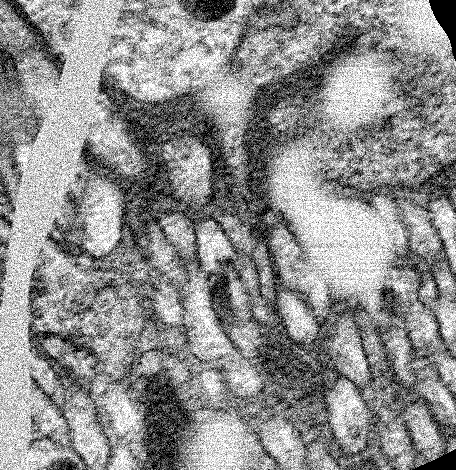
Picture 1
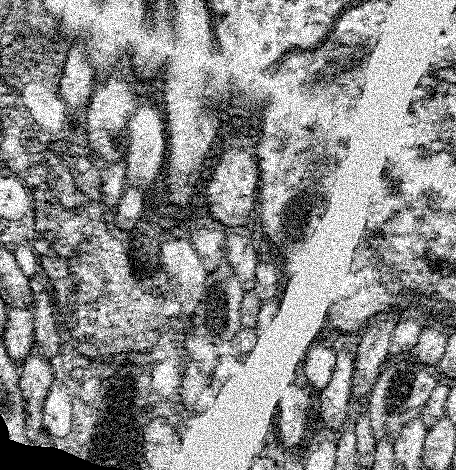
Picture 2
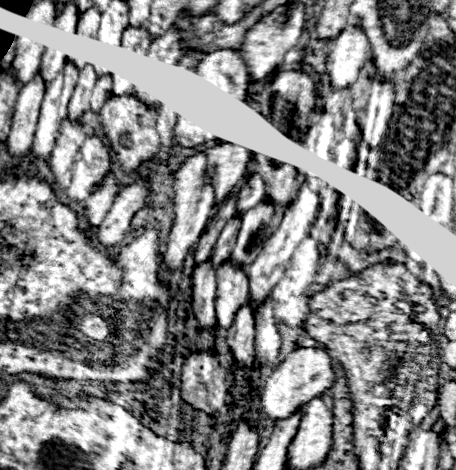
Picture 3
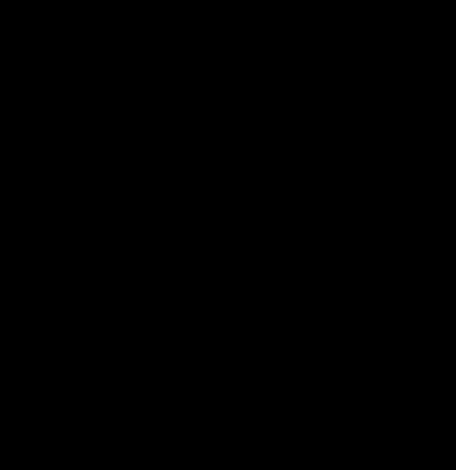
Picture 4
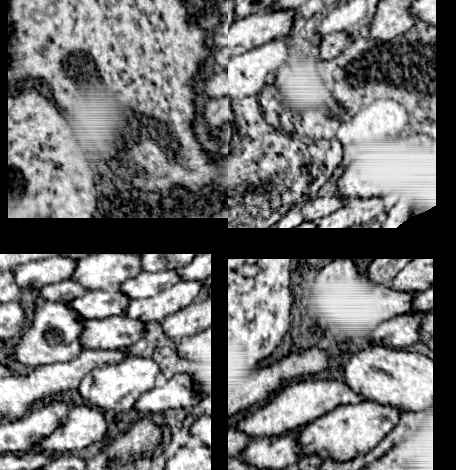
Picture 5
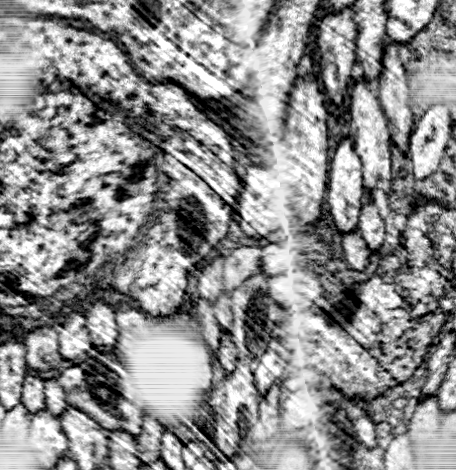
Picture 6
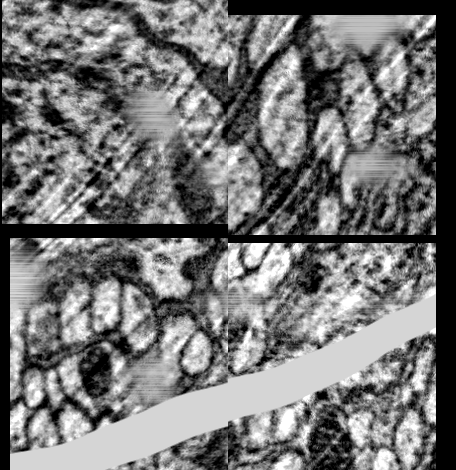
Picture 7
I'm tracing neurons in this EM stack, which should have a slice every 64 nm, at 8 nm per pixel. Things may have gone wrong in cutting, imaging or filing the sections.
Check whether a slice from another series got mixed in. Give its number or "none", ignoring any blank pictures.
none

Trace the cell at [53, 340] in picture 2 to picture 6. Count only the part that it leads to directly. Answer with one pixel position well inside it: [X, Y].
[437, 362]

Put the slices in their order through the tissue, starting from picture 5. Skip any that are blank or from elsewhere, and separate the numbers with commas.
5, 3, 1, 7, 6, 2

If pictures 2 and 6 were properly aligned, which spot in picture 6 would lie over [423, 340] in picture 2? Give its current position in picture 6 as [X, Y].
[86, 340]

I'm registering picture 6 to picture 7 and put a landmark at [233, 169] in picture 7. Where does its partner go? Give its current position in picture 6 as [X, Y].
[253, 179]

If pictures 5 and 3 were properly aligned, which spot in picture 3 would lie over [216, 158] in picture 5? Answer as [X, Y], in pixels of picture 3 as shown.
[136, 277]

